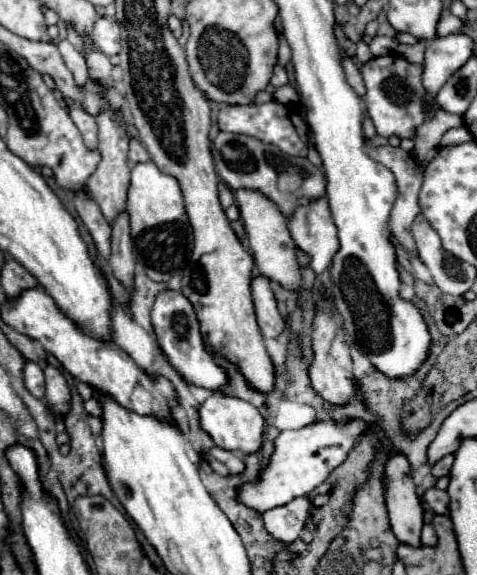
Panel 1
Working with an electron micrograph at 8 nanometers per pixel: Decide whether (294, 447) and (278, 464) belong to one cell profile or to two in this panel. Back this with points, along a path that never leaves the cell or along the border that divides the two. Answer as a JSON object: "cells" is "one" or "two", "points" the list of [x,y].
{"cells":"one","points":[[291,460]]}

